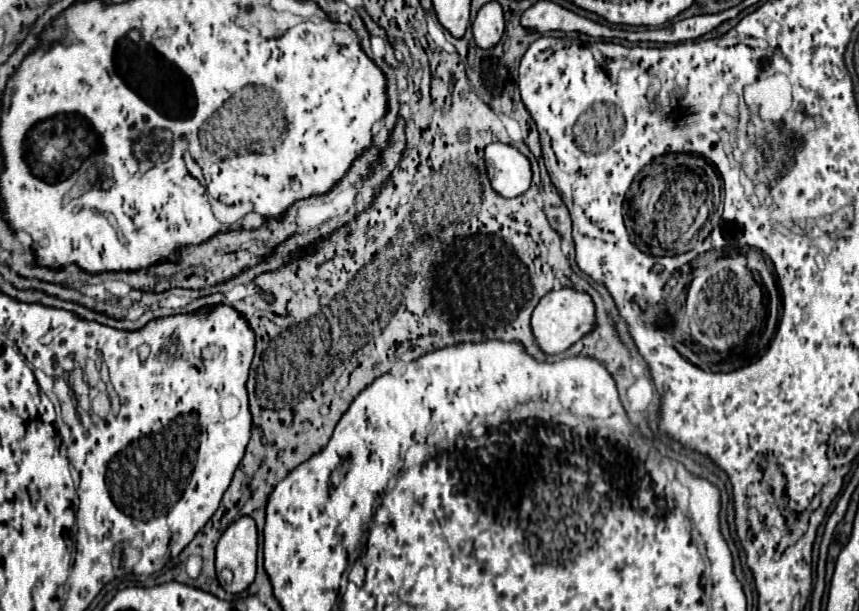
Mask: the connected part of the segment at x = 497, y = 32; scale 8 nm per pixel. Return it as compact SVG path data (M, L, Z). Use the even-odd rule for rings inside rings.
M497 2L485 4L473 22L473 40L481 50L491 50L501 40L503 28L505 20L501 6Z

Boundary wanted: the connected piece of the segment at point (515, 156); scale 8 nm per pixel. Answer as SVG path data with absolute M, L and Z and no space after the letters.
M493 142L483 150L491 188L503 198L523 194L531 184L529 160L509 144Z

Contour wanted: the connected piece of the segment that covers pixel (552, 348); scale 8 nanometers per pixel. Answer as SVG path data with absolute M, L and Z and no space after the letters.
M559 288L551 290L541 298L541 302L535 306L531 314L531 330L535 344L545 354L559 354L573 346L579 338L583 338L587 332L595 328L595 308L589 298L589 294L573 290L573 288Z

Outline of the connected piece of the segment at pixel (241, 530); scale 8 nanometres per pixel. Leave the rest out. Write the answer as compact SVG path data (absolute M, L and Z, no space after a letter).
M251 516L239 518L235 524L223 532L217 544L217 572L231 568L235 578L229 592L239 594L255 580L257 568L257 526Z

